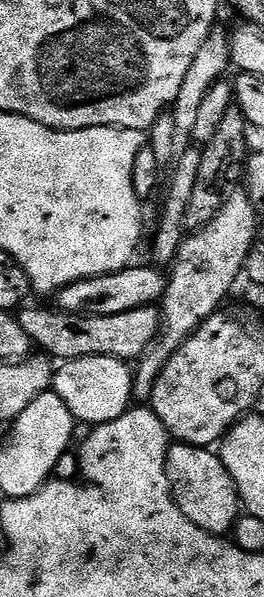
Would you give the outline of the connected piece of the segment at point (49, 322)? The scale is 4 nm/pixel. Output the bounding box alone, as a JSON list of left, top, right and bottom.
[19,306,159,362]

